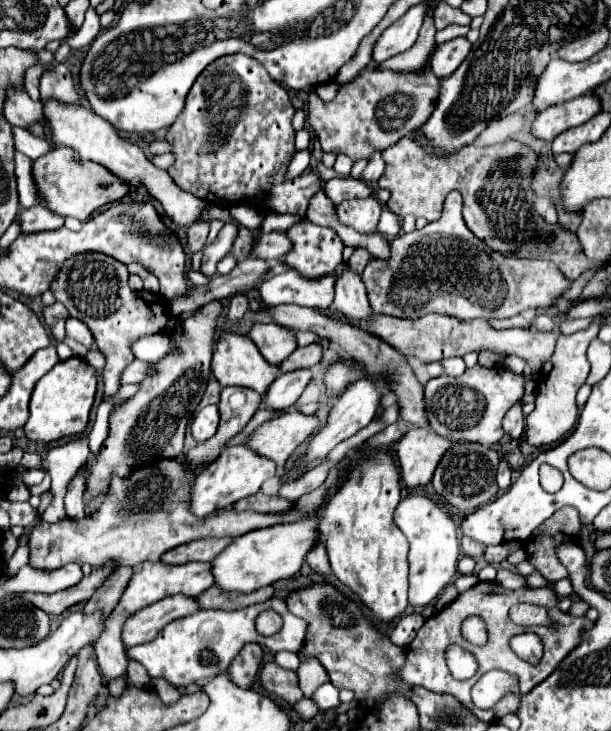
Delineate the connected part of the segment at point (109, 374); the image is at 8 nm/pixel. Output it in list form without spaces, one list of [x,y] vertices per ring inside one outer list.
[[[84,252],[68,258],[52,280],[50,292],[56,302],[62,302],[72,318],[80,318],[92,332],[98,350],[106,356],[104,366],[104,394],[106,400],[120,388],[120,374],[132,362],[132,352],[128,344],[136,340],[136,336],[162,332],[168,324],[170,312],[168,302],[160,294],[150,292],[134,292],[128,286],[128,270],[122,262],[112,256],[100,252]]]

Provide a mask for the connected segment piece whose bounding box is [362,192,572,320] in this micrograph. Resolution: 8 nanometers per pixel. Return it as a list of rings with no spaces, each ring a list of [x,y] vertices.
[[[450,192],[444,202],[442,218],[430,222],[422,230],[412,234],[400,234],[390,242],[388,260],[372,256],[362,272],[370,306],[376,314],[388,314],[398,318],[420,318],[426,314],[446,314],[458,320],[470,318],[512,318],[528,308],[546,308],[570,288],[570,280],[558,272],[556,264],[548,260],[522,260],[514,256],[502,256],[490,250],[482,240],[476,240],[462,220],[462,200],[458,192]]]

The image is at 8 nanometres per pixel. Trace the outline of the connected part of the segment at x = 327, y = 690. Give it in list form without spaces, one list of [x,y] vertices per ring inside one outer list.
[[[328,682],[322,684],[310,698],[314,700],[314,704],[316,704],[320,710],[328,710],[328,708],[338,708],[338,706],[340,706],[338,690],[332,688]]]

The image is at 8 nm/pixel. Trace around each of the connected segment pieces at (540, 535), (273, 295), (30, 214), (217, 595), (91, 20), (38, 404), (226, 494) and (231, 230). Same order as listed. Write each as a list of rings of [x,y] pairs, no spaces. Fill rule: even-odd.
[[[574,508],[558,510],[554,516],[550,516],[548,522],[544,522],[536,530],[536,536],[524,542],[528,560],[536,564],[536,570],[544,576],[550,588],[554,586],[554,582],[568,576],[566,568],[558,562],[554,554],[554,546],[560,540],[568,538],[578,538],[578,512]]]
[[[288,270],[262,282],[258,296],[266,306],[300,304],[308,308],[328,308],[332,304],[334,278],[336,274],[326,276],[324,280],[304,280],[302,276],[296,276],[296,272]]]
[[[40,204],[30,208],[20,208],[16,222],[20,224],[22,234],[36,234],[44,230],[56,230],[64,226],[64,218],[56,216],[54,212],[48,212],[48,208],[40,208]]]
[[[212,586],[206,592],[202,592],[196,598],[196,602],[198,602],[200,610],[240,610],[240,608],[268,600],[272,596],[272,592],[274,592],[272,586],[264,586],[264,588],[258,588],[256,592],[250,592],[244,596],[240,596],[238,592],[232,592],[232,596],[224,596],[224,592],[216,592],[216,586]]]
[[[88,8],[86,12],[86,20],[82,24],[82,28],[68,40],[70,48],[82,48],[82,46],[88,46],[100,32],[100,18],[96,16],[94,8]]]
[[[70,358],[58,362],[44,378],[40,378],[30,396],[30,418],[24,426],[26,436],[34,442],[52,444],[72,436],[80,436],[86,430],[90,408],[96,394],[96,372],[84,358]]]
[[[228,446],[216,462],[212,462],[208,468],[200,470],[194,478],[192,490],[190,490],[190,512],[196,518],[210,516],[218,510],[230,508],[238,500],[256,494],[264,480],[276,476],[276,464],[272,460],[262,460],[262,456],[256,456],[252,450],[244,446]]]
[[[224,224],[224,228],[218,232],[216,240],[204,248],[202,254],[202,264],[200,264],[200,272],[204,276],[214,276],[216,274],[216,264],[230,252],[234,240],[236,240],[238,228],[234,224]]]

